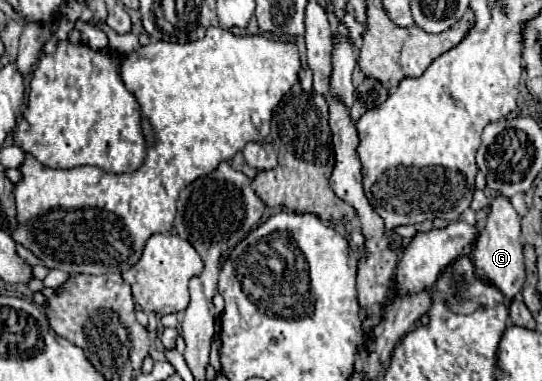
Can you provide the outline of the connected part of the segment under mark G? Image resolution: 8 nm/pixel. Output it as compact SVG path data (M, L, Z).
M496 197L490 205L488 223L482 229L476 249L472 253L472 263L476 267L476 273L482 281L498 287L498 291L504 295L504 299L510 303L514 295L522 291L524 285L524 255L522 255L522 237L520 237L520 217L510 205L506 197Z

